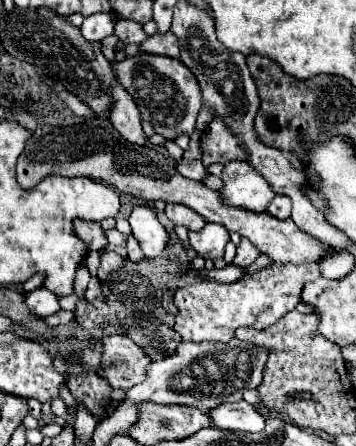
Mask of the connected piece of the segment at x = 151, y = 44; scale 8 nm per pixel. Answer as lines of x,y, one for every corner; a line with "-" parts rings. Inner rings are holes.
154,34
150,38
146,38
142,44
140,44
140,52
146,52
146,54
158,54
158,56
170,56
170,58
178,58
180,54
180,48
176,44
176,38
174,34

